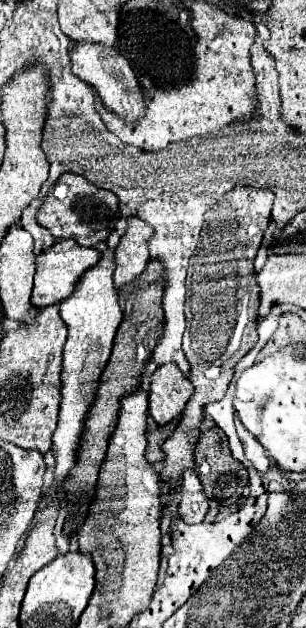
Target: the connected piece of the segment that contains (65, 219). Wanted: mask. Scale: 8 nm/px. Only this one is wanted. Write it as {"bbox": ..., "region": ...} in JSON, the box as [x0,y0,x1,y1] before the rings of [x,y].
{"bbox":[38,174,120,246],"region":[[[62,174],[56,182],[56,186],[48,192],[46,202],[38,210],[38,224],[48,228],[54,238],[64,240],[72,238],[80,246],[100,246],[108,240],[112,230],[116,228],[116,222],[120,220],[120,200],[94,184],[90,184],[84,176],[78,174]]]}

